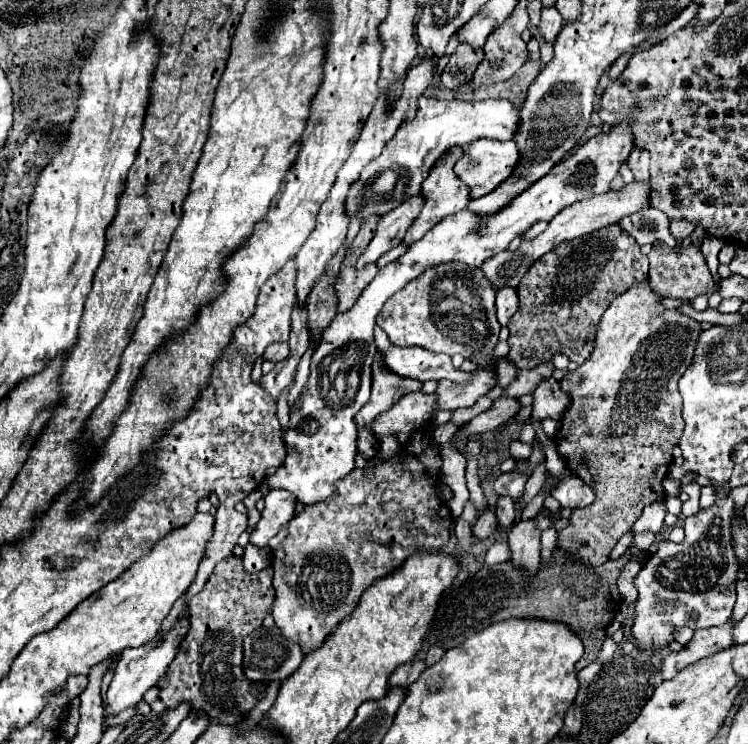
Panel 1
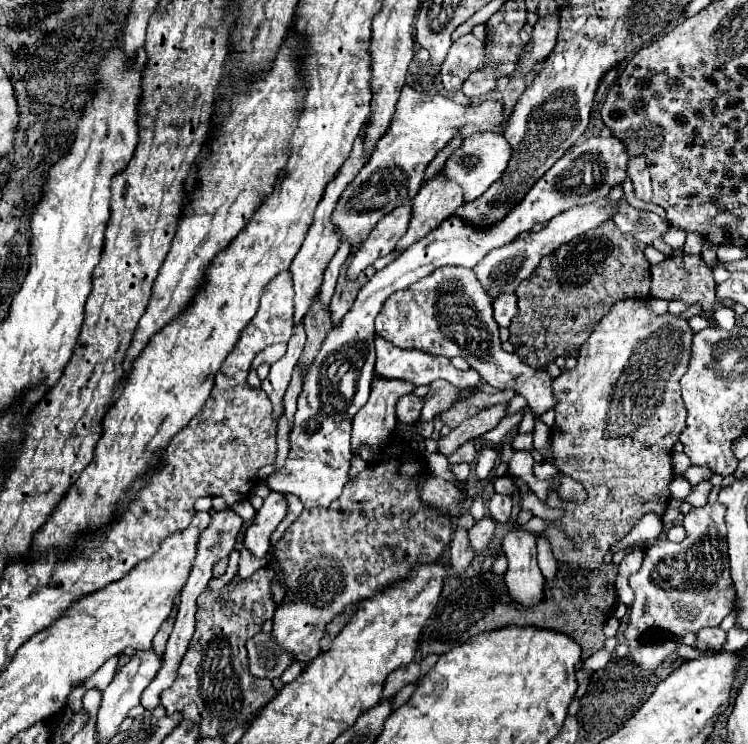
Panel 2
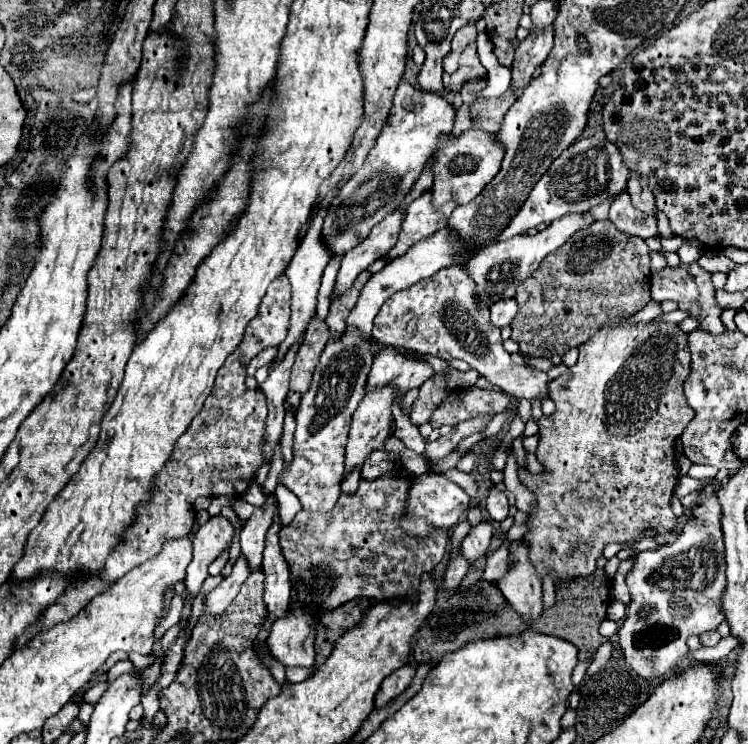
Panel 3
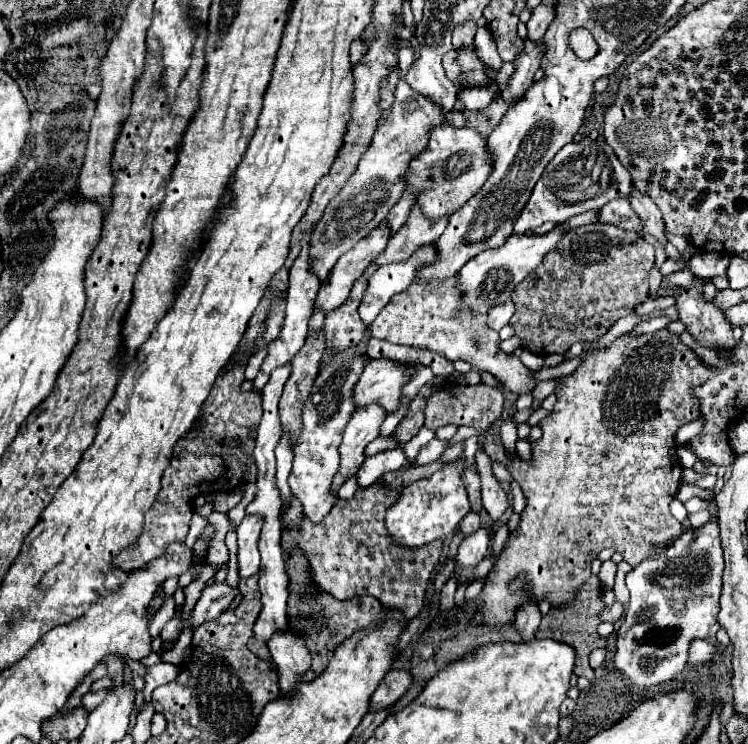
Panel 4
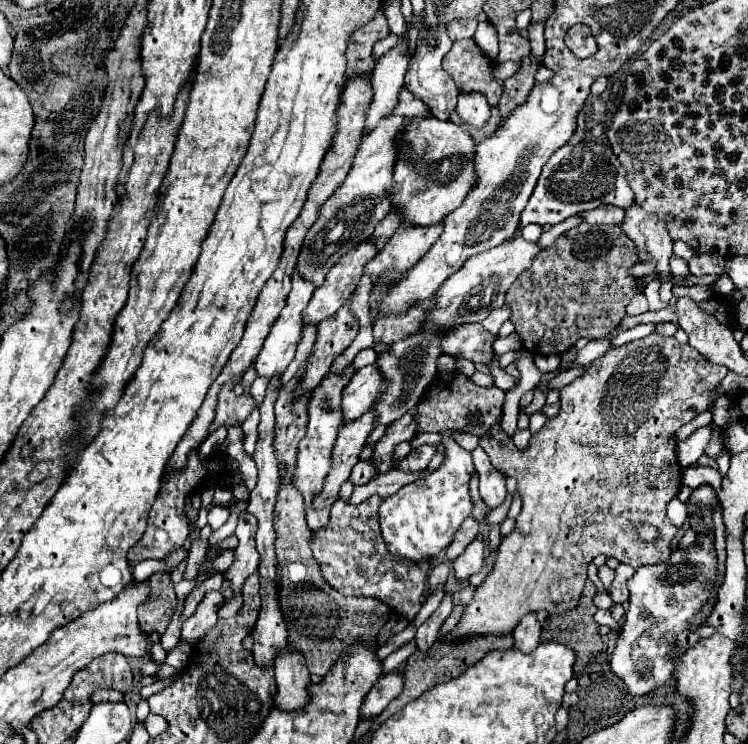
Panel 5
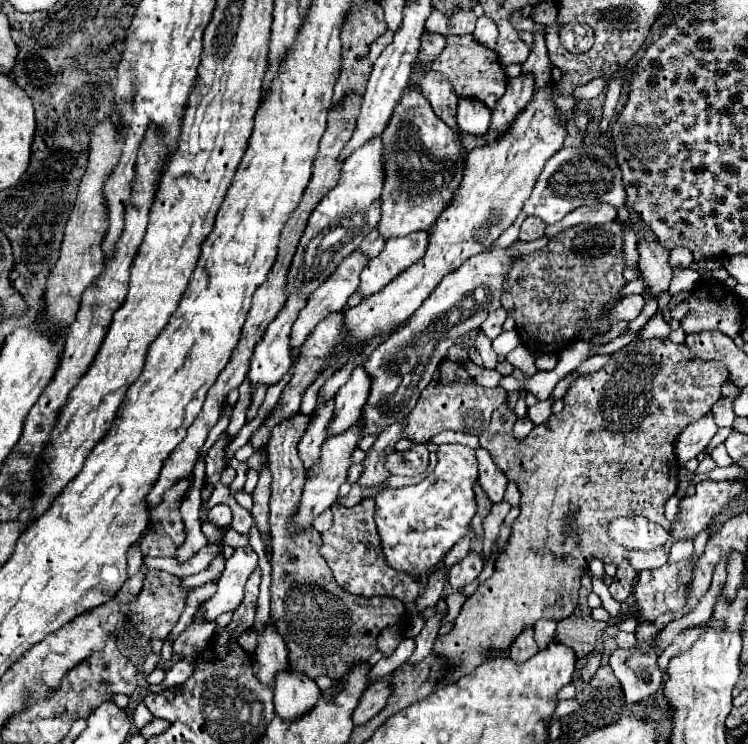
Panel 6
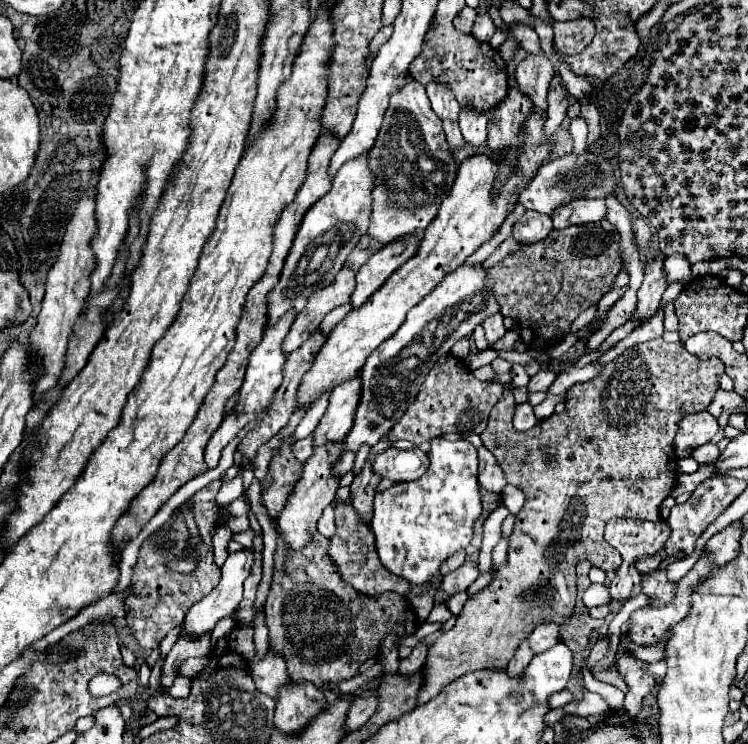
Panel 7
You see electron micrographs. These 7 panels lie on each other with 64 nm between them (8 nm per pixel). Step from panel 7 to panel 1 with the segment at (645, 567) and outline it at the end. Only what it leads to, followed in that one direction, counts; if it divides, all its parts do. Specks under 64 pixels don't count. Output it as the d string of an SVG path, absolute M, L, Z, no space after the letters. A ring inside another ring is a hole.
M648 280L630 286L604 312L590 358L560 380L562 390L568 390L572 398L572 406L562 416L556 446L568 470L596 492L596 502L572 512L570 526L558 532L558 544L570 554L584 558L590 566L608 562L612 548L620 536L632 528L642 508L664 498L662 480L668 476L672 450L678 446L684 430L678 380L692 362L702 328L700 322L684 316L682 312L662 308L660 300L662 296L650 288Z

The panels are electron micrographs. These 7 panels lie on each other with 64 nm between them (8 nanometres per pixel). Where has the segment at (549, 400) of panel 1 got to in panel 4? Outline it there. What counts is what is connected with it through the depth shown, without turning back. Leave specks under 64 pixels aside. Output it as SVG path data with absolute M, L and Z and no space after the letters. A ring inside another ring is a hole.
M450 276L442 282L414 282L408 290L390 298L390 302L372 322L370 332L378 340L430 350L448 360L464 360L478 372L490 372L504 390L516 396L532 394L534 386L538 384L534 374L520 362L516 354L506 354L500 350L500 336L496 330L488 328L486 314L474 314L466 304L460 302L460 294L462 292L456 276Z

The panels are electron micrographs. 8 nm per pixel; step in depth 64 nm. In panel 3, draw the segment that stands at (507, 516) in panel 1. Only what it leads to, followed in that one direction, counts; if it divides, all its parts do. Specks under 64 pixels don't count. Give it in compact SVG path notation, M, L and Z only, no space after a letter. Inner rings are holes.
M492 488L490 490L490 496L486 500L486 510L488 510L488 514L490 514L492 520L502 522L508 516L508 510L510 510L510 504L508 504L506 494L502 494L500 490Z

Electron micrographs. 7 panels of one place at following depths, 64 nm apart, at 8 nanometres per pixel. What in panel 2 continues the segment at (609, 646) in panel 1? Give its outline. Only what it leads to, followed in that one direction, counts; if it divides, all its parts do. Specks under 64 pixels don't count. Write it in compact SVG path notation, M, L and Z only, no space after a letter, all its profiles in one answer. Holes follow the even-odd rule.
M598 650L596 654L592 654L586 662L584 662L584 668L592 668L592 670L600 670L600 668L604 668L606 664L608 664L608 660L610 660L610 652L608 650Z

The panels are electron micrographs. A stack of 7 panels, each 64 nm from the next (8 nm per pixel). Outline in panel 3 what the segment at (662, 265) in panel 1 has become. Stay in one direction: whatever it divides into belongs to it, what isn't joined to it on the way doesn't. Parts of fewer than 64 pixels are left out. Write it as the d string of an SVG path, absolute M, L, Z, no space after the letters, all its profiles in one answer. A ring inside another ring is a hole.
M680 262L678 268L668 268L664 266L662 270L658 272L652 272L652 298L660 298L660 300L674 300L678 302L678 306L682 310L688 310L690 316L694 316L698 322L700 322L700 328L702 330L708 330L712 334L722 334L726 332L722 320L720 320L720 312L722 308L716 306L716 300L714 300L714 294L716 294L716 288L712 286L712 280L710 280L710 272L706 272L704 268L698 266L698 262L690 262L690 264L684 264Z

